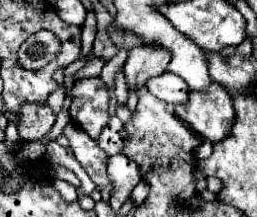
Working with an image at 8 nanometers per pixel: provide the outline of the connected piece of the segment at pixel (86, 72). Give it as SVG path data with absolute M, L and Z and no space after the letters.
M90 60L90 62L86 62L86 66L84 66L82 70L78 70L74 76L90 76L90 78L100 76L102 66L104 66L104 60Z

